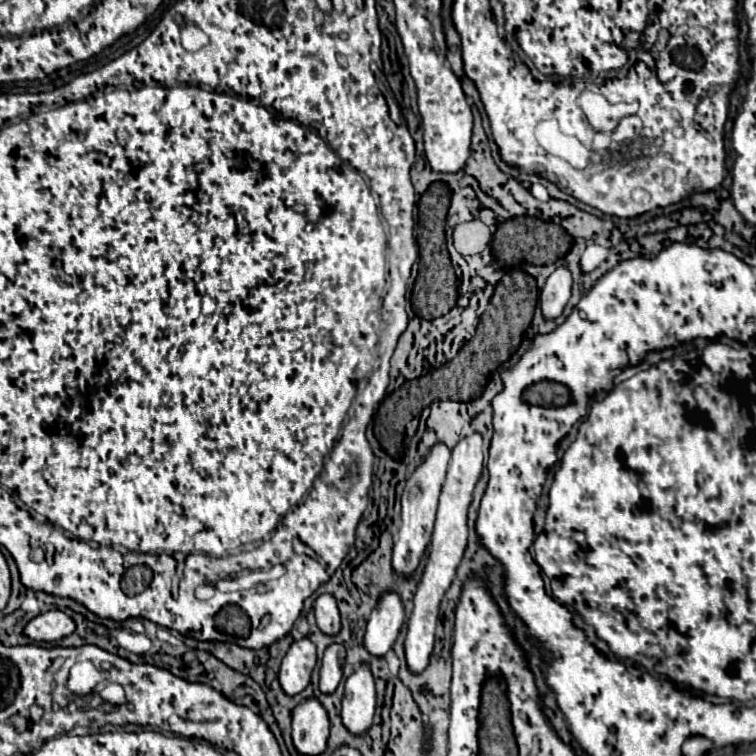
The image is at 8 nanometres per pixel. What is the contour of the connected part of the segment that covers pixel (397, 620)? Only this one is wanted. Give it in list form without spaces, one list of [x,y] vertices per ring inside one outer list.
[[[384,594],[368,620],[368,628],[364,634],[366,650],[376,658],[386,656],[398,638],[402,622],[404,622],[404,608],[400,596]]]

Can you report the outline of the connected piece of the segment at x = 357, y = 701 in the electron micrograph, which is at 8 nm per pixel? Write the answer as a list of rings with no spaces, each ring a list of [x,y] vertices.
[[[362,664],[344,686],[342,700],[342,722],[354,734],[362,736],[370,730],[376,712],[376,690],[374,678],[366,664]]]

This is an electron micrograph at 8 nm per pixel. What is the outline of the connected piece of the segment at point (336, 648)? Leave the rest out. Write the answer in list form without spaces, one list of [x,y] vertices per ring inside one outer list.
[[[332,644],[326,648],[320,670],[320,692],[334,694],[342,680],[342,666],[346,658],[346,648],[342,644]]]

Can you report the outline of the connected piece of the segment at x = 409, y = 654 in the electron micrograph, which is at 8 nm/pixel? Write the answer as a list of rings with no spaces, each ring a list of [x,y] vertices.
[[[474,432],[472,436],[464,438],[454,450],[446,474],[446,482],[442,486],[440,494],[440,506],[438,506],[438,516],[436,516],[436,526],[432,534],[432,544],[430,544],[430,554],[428,562],[424,568],[424,576],[418,584],[418,592],[414,596],[414,612],[408,620],[408,634],[406,634],[406,664],[412,674],[420,674],[428,668],[430,664],[430,654],[434,648],[434,630],[438,622],[438,606],[456,578],[456,568],[462,560],[462,554],[466,550],[468,542],[468,508],[472,504],[472,494],[476,488],[476,482],[480,480],[484,470],[484,450],[482,450],[482,434]]]

